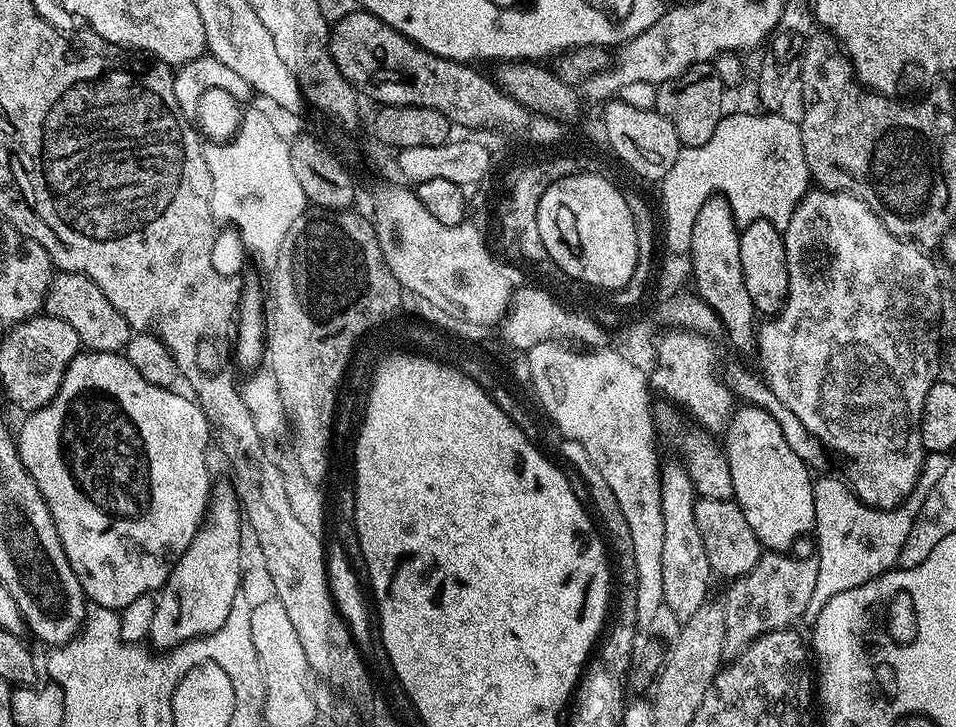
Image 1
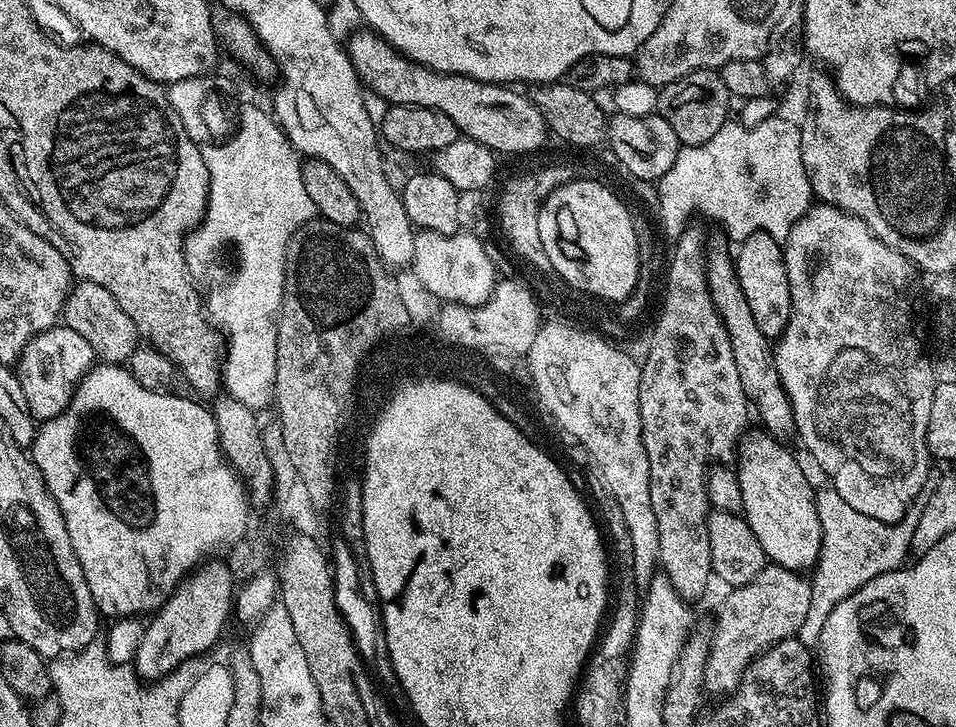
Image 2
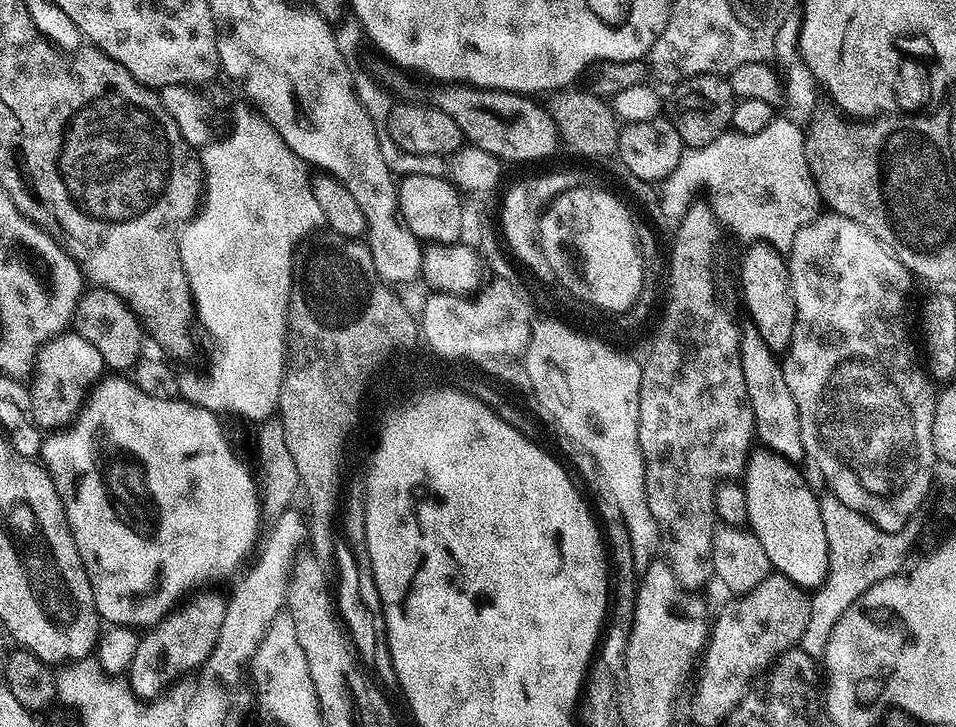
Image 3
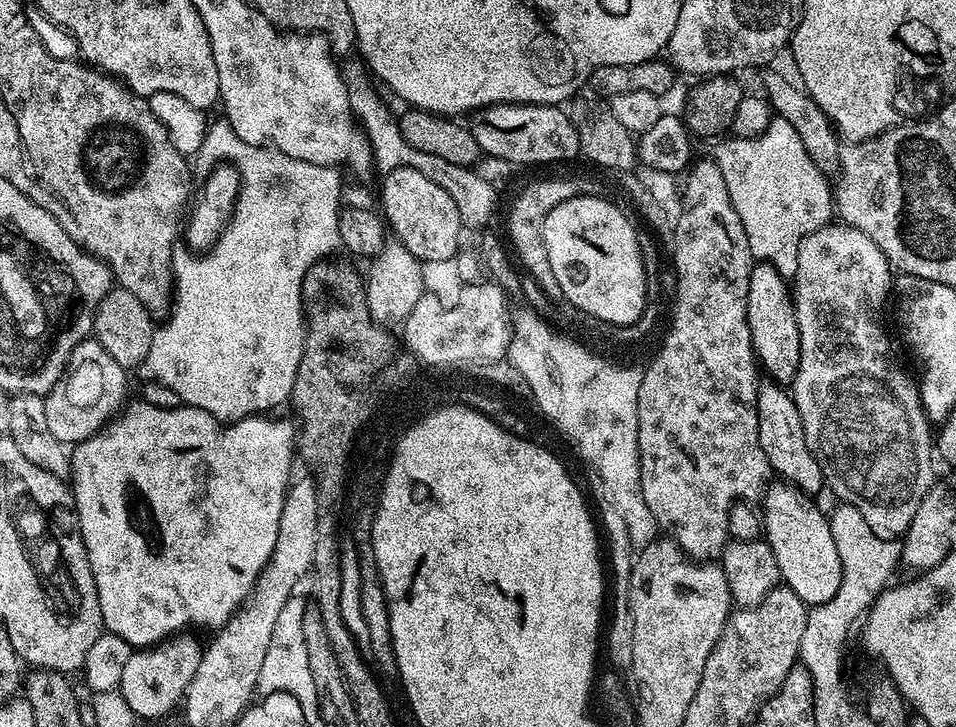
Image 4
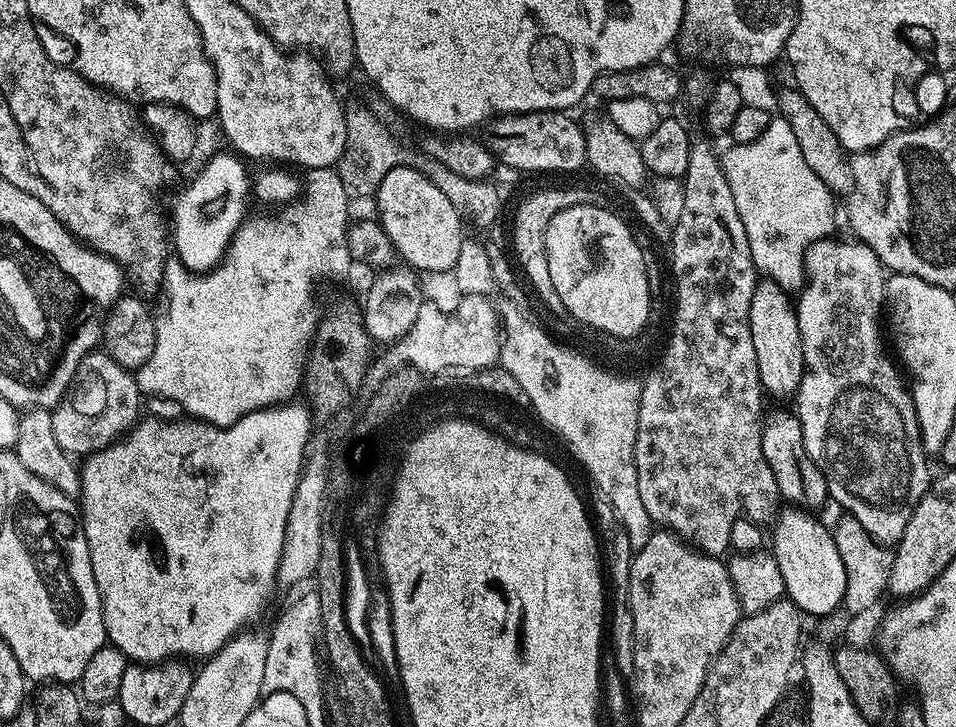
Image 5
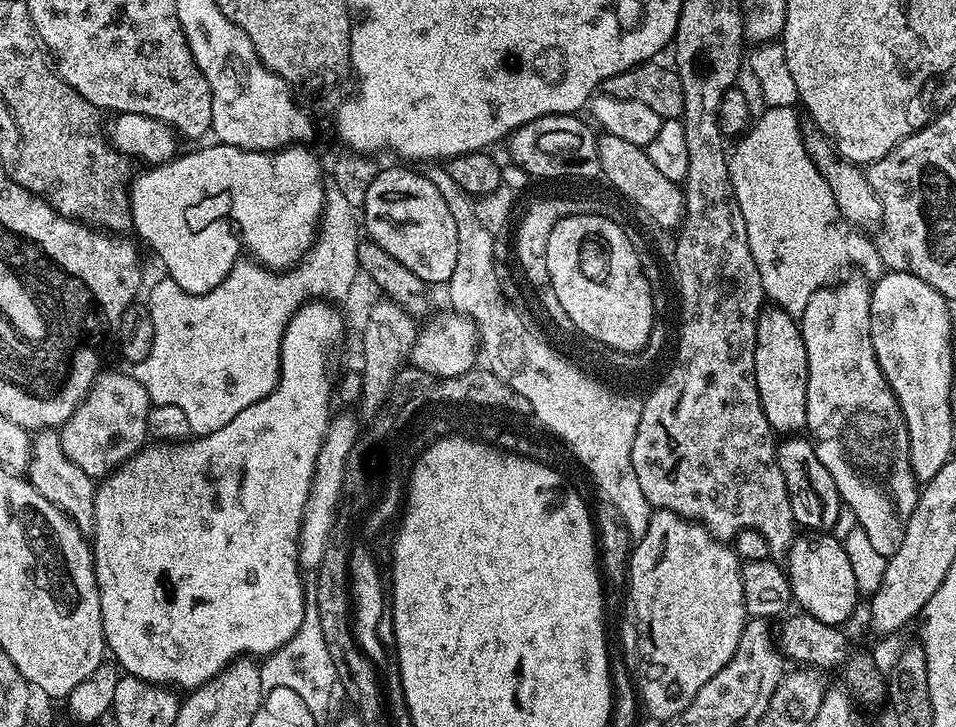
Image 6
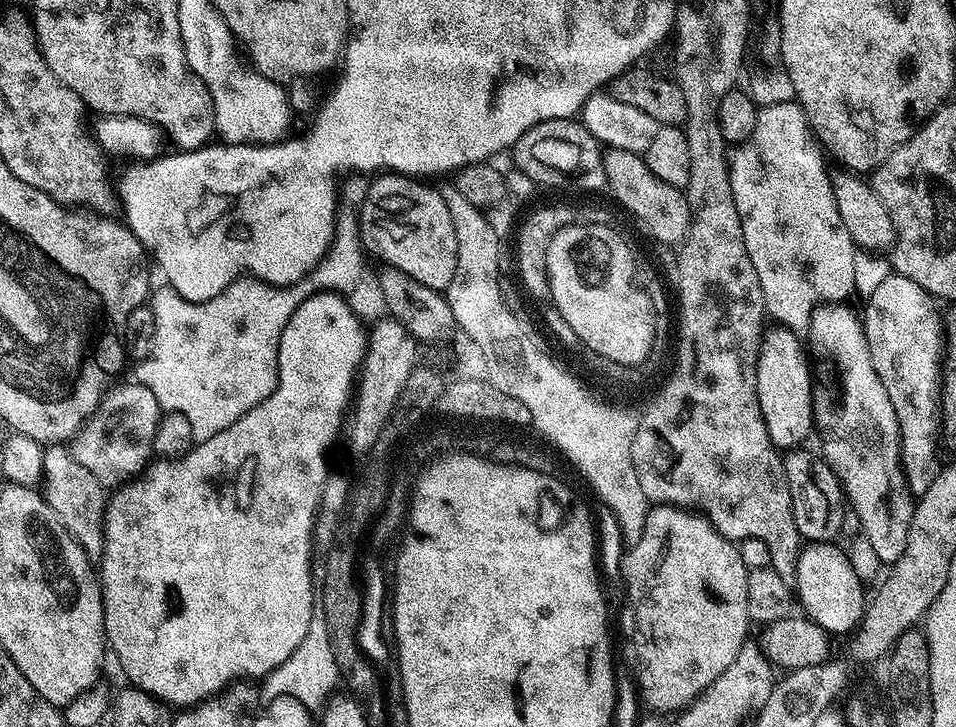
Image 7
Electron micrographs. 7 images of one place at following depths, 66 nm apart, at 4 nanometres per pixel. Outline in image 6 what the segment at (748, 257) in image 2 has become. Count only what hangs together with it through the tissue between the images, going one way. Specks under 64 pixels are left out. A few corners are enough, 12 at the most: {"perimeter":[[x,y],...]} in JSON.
{"perimeter":[[765,307],[754,378],[773,433],[806,425],[806,342]]}

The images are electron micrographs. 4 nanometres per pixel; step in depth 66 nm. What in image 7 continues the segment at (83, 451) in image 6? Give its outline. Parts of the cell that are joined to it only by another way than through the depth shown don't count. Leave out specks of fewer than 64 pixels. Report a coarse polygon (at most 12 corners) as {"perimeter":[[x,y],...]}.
{"perimeter":[[139,382],[117,383],[70,441],[106,490],[154,456],[162,417]]}

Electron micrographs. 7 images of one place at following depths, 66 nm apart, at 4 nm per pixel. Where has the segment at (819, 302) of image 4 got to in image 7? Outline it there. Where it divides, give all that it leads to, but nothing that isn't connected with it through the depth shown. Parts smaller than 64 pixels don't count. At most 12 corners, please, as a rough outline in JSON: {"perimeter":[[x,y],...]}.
{"perimeter":[[816,309],[810,333],[844,397],[817,411],[823,459],[885,566],[914,497],[900,427],[861,317]]}

